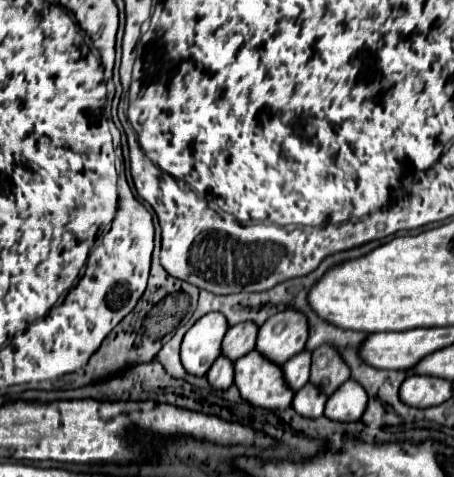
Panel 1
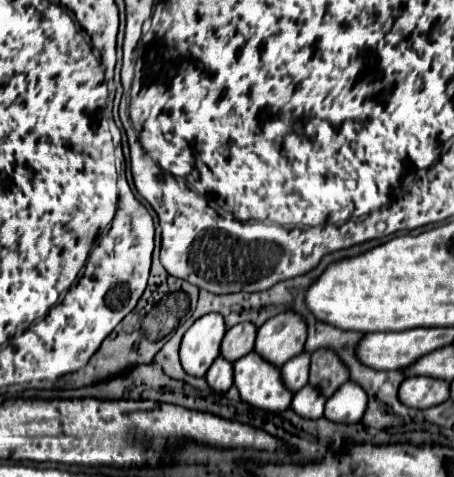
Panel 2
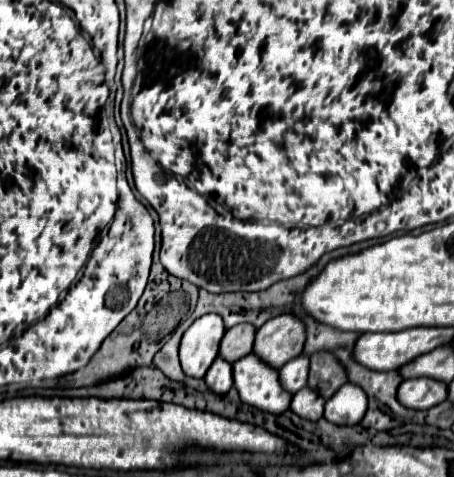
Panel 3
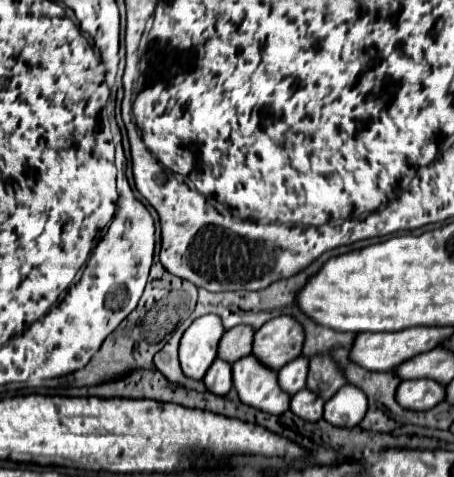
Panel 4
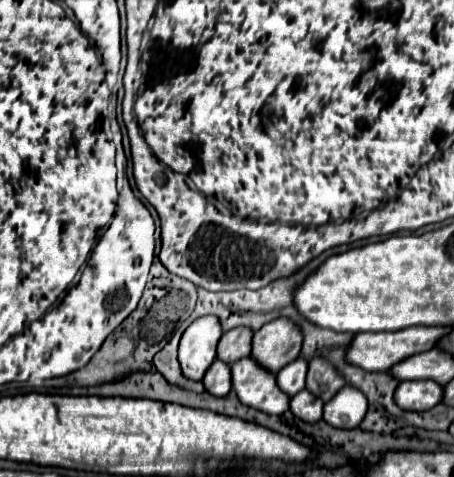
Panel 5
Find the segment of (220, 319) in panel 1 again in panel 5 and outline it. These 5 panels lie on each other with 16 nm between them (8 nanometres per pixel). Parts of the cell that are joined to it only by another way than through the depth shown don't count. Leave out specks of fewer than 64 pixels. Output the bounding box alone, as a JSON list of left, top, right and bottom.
[178,314,220,380]

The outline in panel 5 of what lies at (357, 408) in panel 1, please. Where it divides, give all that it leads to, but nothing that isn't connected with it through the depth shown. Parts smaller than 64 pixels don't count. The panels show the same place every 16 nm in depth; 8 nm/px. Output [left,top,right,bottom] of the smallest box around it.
[324,384,366,428]

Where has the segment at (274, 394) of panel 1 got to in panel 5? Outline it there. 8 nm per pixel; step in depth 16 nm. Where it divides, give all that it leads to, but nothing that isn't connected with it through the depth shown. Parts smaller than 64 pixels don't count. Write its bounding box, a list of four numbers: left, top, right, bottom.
[232,356,290,414]

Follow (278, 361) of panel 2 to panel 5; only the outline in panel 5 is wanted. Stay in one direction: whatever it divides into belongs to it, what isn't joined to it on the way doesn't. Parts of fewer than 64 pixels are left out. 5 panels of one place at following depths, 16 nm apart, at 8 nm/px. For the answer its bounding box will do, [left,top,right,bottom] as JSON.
[252,318,302,372]

